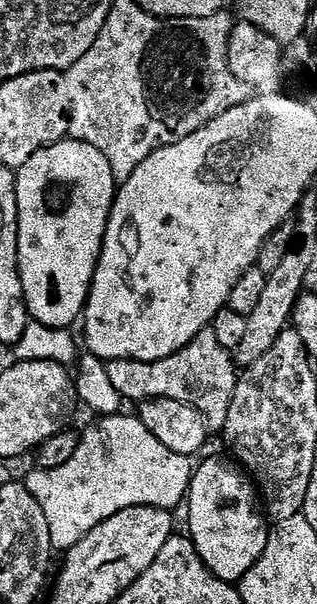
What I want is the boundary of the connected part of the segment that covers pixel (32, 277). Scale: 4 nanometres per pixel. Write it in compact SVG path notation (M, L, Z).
M63 140L55 146L49 146L47 150L36 152L28 164L20 167L16 174L18 180L18 265L22 267L22 283L26 289L26 296L33 321L40 325L52 327L52 329L62 329L73 327L73 322L83 317L87 302L90 301L90 290L94 285L94 274L98 271L98 261L102 259L102 247L106 244L106 229L110 223L110 213L114 210L114 200L116 197L116 175L112 164L92 144L77 140Z

